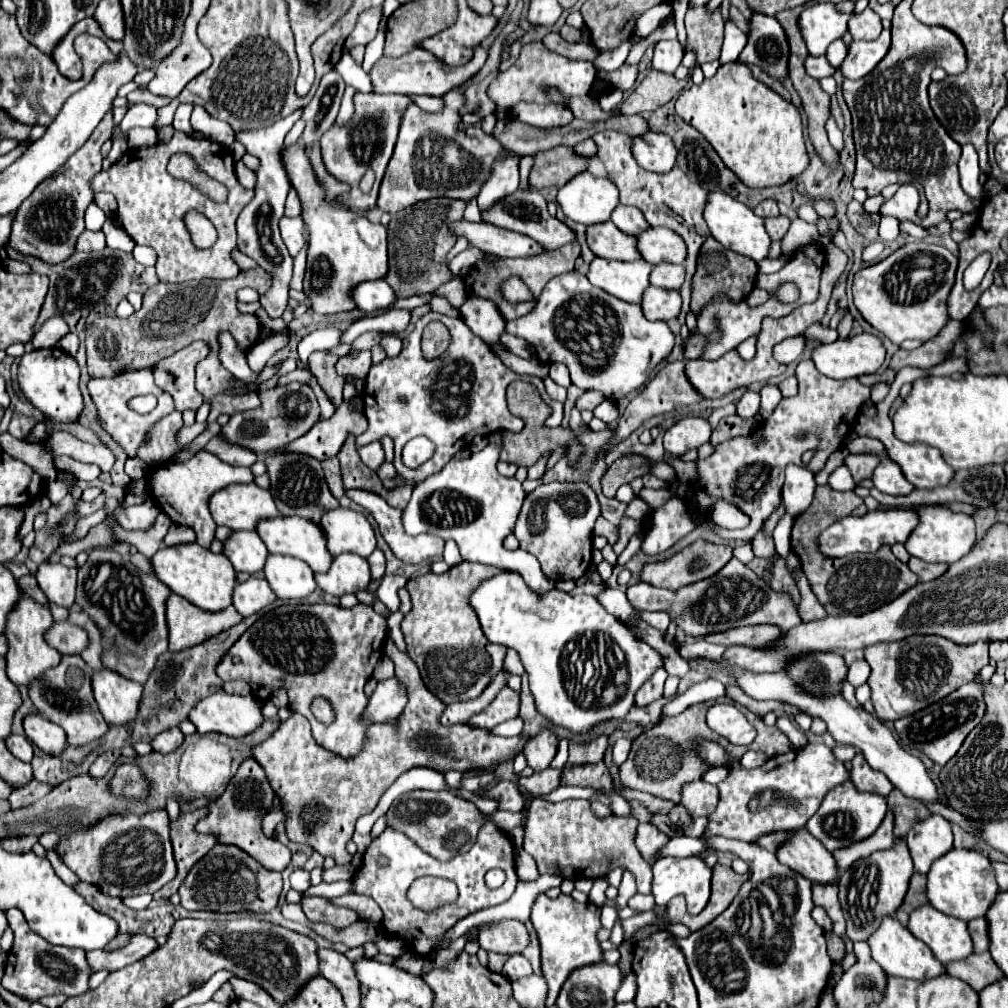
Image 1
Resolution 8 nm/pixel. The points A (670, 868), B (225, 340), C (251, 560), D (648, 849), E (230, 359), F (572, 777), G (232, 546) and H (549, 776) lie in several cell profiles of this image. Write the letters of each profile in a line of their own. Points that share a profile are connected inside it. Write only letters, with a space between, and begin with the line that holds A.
A
B E
C G
D
F
H

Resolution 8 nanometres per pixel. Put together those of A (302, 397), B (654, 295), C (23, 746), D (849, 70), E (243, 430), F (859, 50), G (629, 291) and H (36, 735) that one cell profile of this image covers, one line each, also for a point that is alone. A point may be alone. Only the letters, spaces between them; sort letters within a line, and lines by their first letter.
A E
B
C
D F
G
H

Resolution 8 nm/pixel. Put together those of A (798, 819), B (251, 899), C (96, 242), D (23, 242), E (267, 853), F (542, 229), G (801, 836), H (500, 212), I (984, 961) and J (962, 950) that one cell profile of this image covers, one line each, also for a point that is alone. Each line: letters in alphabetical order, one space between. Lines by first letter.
A
B
C
D
E
F H
G
I
J

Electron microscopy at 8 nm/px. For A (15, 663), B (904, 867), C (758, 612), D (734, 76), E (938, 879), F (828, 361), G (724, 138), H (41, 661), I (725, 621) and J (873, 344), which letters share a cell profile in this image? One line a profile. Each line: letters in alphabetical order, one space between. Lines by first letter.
A H
B
C I
D G
E
F J

